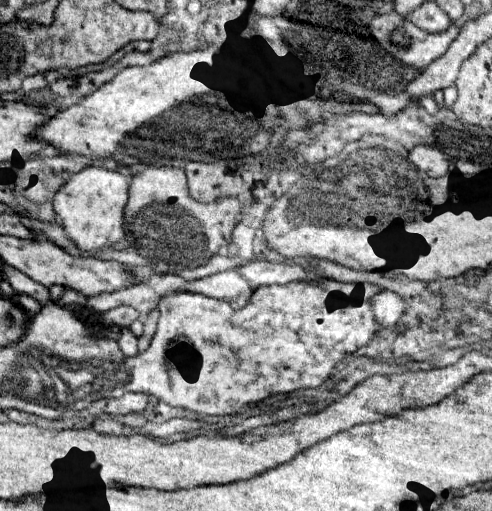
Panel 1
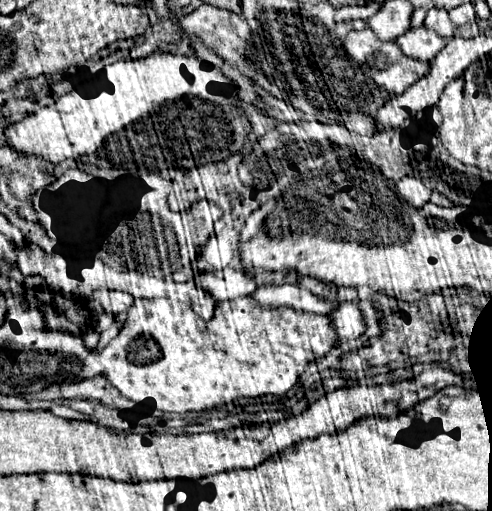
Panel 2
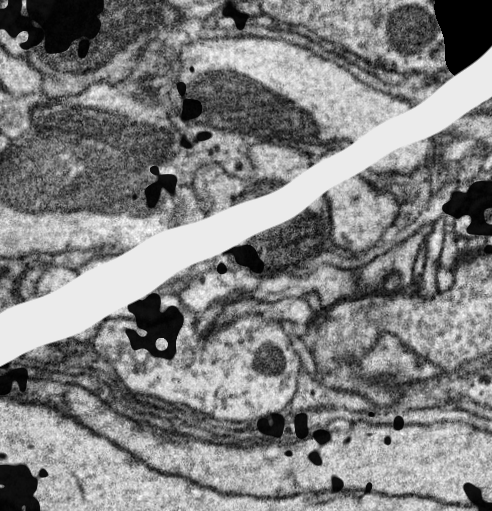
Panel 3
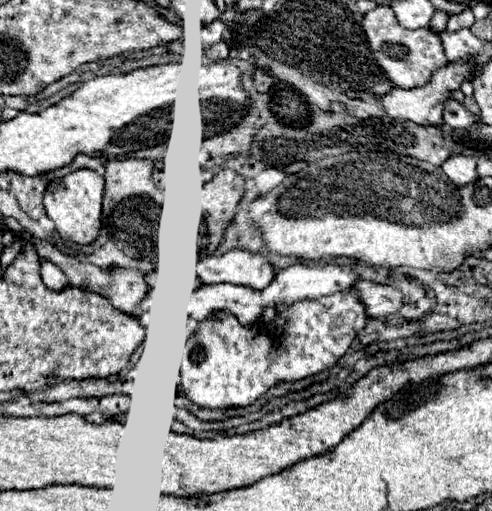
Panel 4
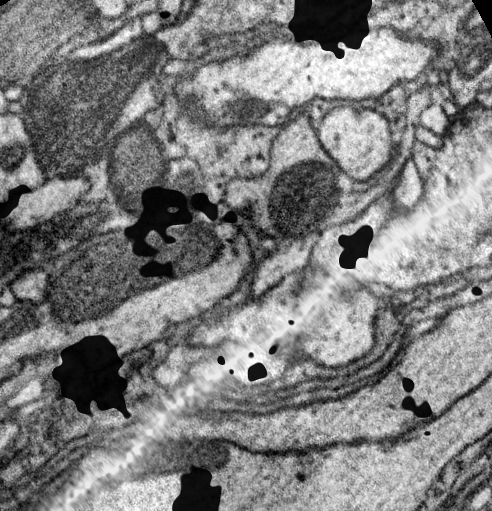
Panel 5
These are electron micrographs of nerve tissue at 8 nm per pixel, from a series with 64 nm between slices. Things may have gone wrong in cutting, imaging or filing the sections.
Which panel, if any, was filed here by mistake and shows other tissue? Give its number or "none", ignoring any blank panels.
none

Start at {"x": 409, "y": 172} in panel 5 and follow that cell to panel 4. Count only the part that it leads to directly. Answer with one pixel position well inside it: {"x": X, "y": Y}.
{"x": 53, "y": 277}

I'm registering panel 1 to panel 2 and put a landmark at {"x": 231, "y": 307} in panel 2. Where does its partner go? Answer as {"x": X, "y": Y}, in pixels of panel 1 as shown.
{"x": 264, "y": 299}

